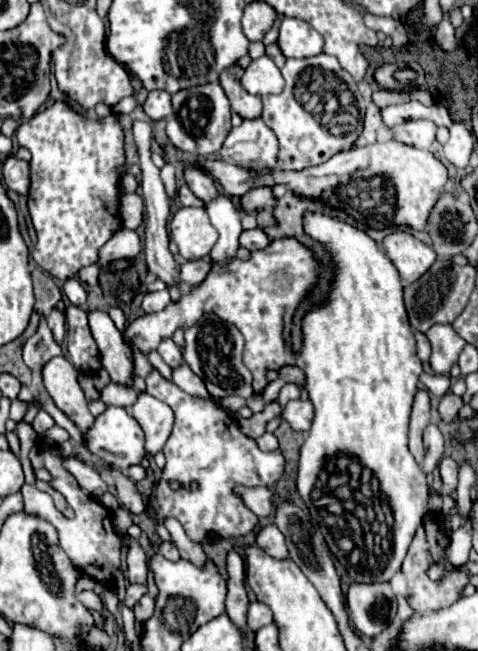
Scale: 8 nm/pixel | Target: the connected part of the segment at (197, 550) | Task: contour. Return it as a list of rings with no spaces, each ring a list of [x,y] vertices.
[[[168,518],[164,522],[164,526],[168,528],[168,532],[172,534],[172,540],[180,552],[182,558],[188,558],[188,562],[196,562],[196,566],[204,566],[204,562],[208,562],[208,556],[206,552],[202,550],[202,546],[194,544],[186,534],[184,534],[184,528],[174,520],[174,518]]]

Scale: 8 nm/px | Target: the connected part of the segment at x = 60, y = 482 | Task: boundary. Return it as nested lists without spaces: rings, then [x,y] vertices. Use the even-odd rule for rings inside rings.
[[[46,446],[42,450],[42,458],[44,458],[44,468],[50,472],[52,476],[52,482],[50,486],[54,490],[58,490],[66,502],[72,506],[74,510],[74,518],[66,518],[62,512],[58,512],[52,504],[52,498],[44,492],[38,492],[36,488],[32,486],[24,486],[20,490],[22,498],[24,498],[24,510],[28,514],[38,514],[42,518],[46,518],[56,530],[58,530],[58,536],[60,536],[60,548],[66,552],[66,556],[70,558],[72,566],[76,566],[82,574],[102,582],[102,584],[114,584],[114,574],[116,570],[120,570],[120,550],[122,550],[122,538],[114,532],[114,526],[112,526],[112,520],[110,520],[110,512],[94,502],[88,494],[84,494],[80,490],[80,486],[76,484],[76,478],[72,478],[72,474],[68,474],[64,470],[64,456],[60,452],[60,448],[56,446]]]

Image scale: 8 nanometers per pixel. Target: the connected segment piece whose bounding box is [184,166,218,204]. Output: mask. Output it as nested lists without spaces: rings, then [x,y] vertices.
[[[188,166],[188,168],[184,170],[184,178],[186,178],[188,188],[190,188],[190,190],[196,194],[196,198],[200,198],[204,204],[208,204],[208,202],[212,202],[212,198],[216,198],[216,194],[218,194],[216,184],[214,184],[214,180],[212,180],[206,172]]]

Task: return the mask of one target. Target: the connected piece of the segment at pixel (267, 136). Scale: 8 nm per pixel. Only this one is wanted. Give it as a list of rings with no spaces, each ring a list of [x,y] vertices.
[[[262,118],[256,120],[244,120],[238,128],[232,128],[224,148],[222,148],[222,158],[226,160],[226,150],[230,146],[234,146],[236,142],[248,142],[252,140],[258,148],[260,148],[260,160],[256,162],[256,172],[264,172],[264,170],[274,170],[276,168],[276,154],[278,154],[278,140],[274,136],[274,132],[262,122]]]

